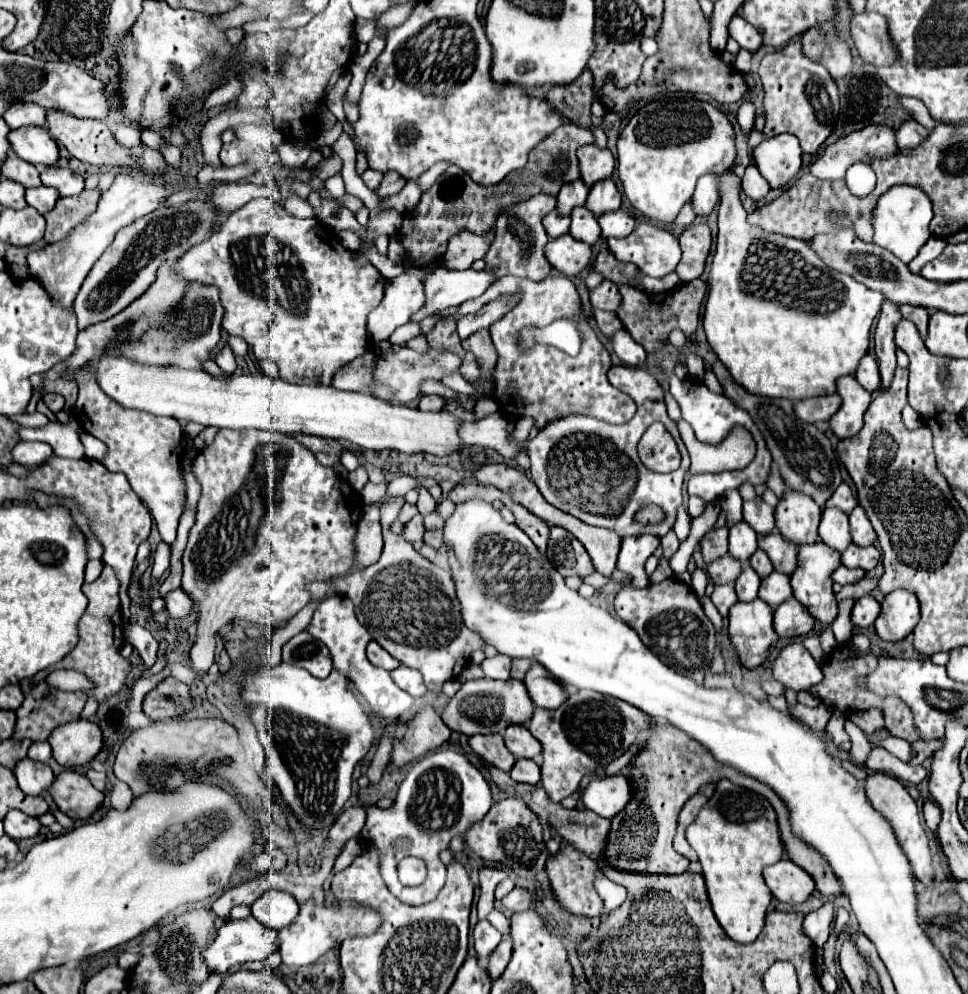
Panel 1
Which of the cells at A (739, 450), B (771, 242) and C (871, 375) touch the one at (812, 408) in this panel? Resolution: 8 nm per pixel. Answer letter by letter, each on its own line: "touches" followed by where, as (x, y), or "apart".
A: apart
B: touches (815, 397)
C: apart

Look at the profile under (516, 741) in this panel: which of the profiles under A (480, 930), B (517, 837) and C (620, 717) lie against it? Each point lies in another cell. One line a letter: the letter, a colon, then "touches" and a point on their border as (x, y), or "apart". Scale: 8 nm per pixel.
A: apart
B: apart
C: touches (536, 739)

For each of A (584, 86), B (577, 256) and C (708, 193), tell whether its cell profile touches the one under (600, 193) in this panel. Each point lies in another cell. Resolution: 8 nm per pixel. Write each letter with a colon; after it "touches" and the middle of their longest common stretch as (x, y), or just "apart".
A: apart
B: apart
C: apart

